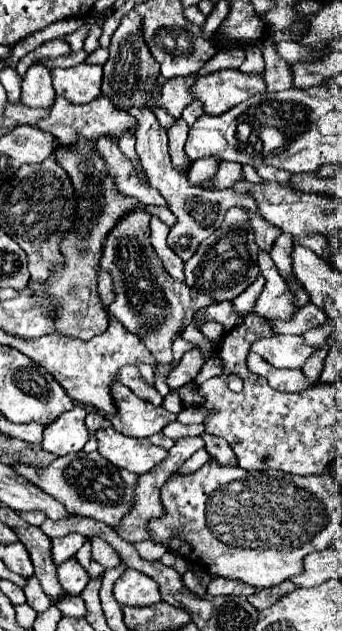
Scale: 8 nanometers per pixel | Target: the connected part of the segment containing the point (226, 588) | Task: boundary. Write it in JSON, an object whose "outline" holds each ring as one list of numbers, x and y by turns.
{"outline":[[213,577,207,585,207,595,215,597,215,595,251,595,255,593,257,589,247,585,247,583,241,583,237,579,225,579,225,577]]}

